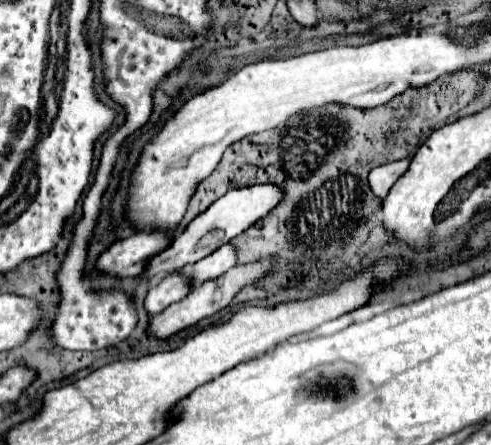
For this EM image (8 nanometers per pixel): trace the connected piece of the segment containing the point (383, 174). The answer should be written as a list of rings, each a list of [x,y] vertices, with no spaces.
[[[409,158],[373,168],[373,172],[369,174],[369,186],[373,188],[373,194],[379,198],[385,198],[391,186],[407,172],[407,168],[409,168]]]

